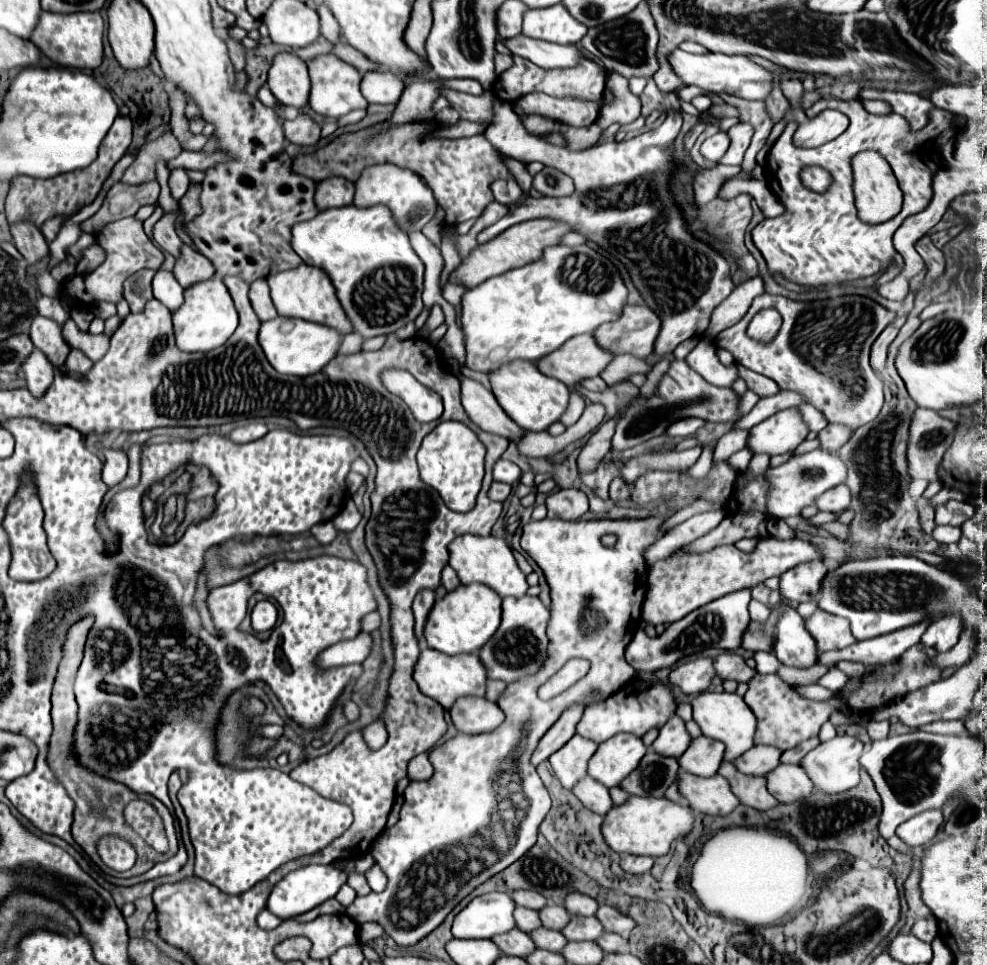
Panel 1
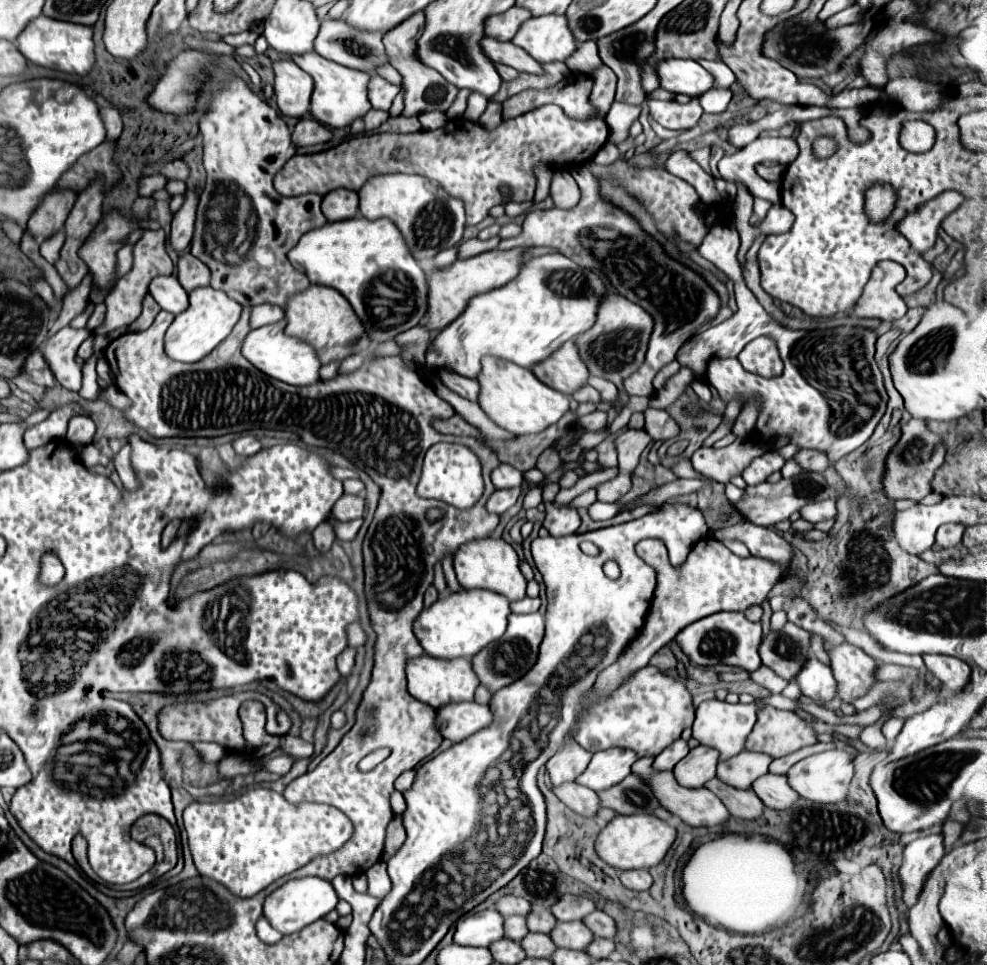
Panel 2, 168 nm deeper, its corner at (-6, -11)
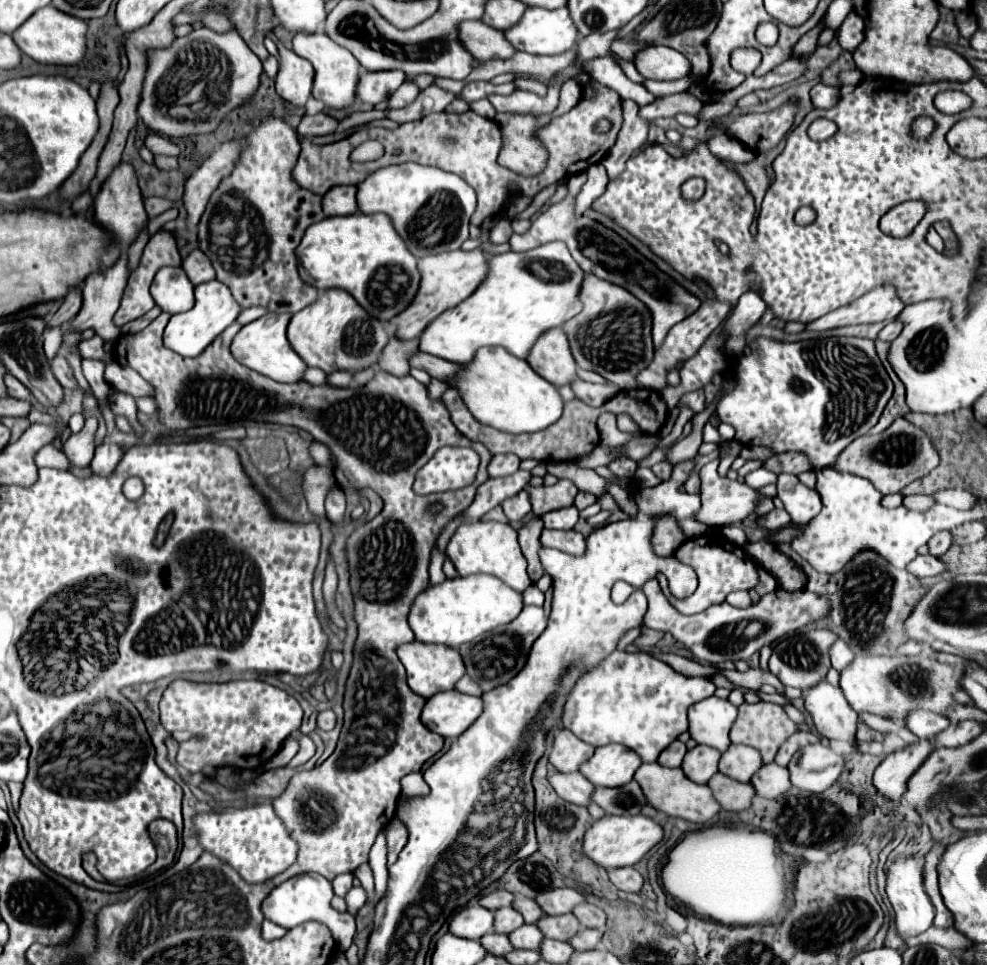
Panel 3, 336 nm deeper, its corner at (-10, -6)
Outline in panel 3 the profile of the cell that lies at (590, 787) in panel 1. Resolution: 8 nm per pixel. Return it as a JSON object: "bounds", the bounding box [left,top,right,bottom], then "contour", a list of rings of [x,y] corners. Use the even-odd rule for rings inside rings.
{"bounds":[550,772,594,806],"contour":[[[556,772],[554,776],[550,776],[550,784],[562,800],[578,806],[586,806],[590,802],[590,794],[594,792],[594,786],[580,772]]]}

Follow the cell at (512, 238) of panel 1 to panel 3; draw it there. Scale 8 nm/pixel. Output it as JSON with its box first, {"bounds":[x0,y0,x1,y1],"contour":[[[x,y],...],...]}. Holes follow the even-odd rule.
{"bounds":[390,248,488,340],"contour":[[[476,248],[472,252],[454,250],[454,252],[442,252],[442,254],[420,258],[418,260],[418,270],[422,274],[420,288],[418,288],[414,300],[410,302],[410,306],[406,306],[406,310],[402,310],[402,314],[390,318],[390,324],[396,328],[394,336],[398,340],[418,338],[420,332],[426,328],[426,324],[432,318],[442,314],[442,310],[448,310],[454,304],[460,304],[464,298],[468,298],[478,288],[482,278],[486,278],[486,262],[488,262],[488,256],[480,248]]]}

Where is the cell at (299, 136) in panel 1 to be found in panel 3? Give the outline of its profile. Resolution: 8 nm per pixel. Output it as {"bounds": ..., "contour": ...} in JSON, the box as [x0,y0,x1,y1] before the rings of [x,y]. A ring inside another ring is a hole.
{"bounds":[298,112,338,138],"contour":[[[324,112],[314,114],[314,116],[308,116],[308,114],[306,114],[306,116],[302,116],[302,120],[300,120],[298,134],[300,134],[300,136],[306,136],[306,138],[324,136],[324,134],[332,134],[332,132],[336,130],[336,126],[338,126],[338,122],[336,122],[332,116],[324,114]]]}

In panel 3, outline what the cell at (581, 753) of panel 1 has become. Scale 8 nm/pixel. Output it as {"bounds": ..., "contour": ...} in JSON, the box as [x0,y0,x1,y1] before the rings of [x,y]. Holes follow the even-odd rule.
{"bounds":[550,728,594,772],"contour":[[[562,728],[554,736],[554,746],[550,752],[550,764],[556,766],[558,772],[576,772],[586,758],[594,754],[594,746],[576,738],[570,730]]]}

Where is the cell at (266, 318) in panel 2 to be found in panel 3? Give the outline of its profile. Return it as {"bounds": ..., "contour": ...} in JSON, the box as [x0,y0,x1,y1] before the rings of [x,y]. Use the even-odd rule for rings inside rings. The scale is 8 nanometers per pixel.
{"bounds":[236,306,266,326],"contour":[[[258,306],[258,308],[244,308],[244,310],[240,312],[240,316],[236,318],[236,322],[244,326],[244,324],[248,324],[248,322],[260,318],[260,314],[266,314],[266,310],[262,310],[260,306]]]}

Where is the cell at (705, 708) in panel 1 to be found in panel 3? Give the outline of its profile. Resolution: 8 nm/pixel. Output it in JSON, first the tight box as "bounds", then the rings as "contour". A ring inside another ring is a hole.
{"bounds":[688,696,738,752],"contour":[[[710,696],[690,706],[688,710],[688,732],[696,744],[712,746],[724,752],[730,746],[730,726],[738,716],[738,708],[728,700]]]}

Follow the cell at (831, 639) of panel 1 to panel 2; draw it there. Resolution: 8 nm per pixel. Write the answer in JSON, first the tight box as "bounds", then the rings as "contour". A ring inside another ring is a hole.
{"bounds":[828,641,876,703],"contour":[[[842,641],[834,645],[828,655],[834,679],[838,681],[838,697],[842,701],[850,703],[874,685],[872,673],[876,669],[876,661],[860,647]]]}

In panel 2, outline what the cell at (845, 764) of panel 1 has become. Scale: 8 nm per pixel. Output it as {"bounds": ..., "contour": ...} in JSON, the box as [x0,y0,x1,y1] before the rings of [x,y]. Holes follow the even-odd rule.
{"bounds":[788,749,854,803],"contour":[[[832,749],[824,753],[810,755],[802,761],[798,761],[788,771],[788,783],[790,787],[804,799],[816,801],[816,803],[840,803],[848,795],[848,785],[854,777],[854,755],[844,749]]]}

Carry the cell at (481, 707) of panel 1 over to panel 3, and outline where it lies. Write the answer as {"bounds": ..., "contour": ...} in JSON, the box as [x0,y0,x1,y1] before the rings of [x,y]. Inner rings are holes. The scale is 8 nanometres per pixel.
{"bounds":[420,690,482,738],"contour":[[[446,690],[426,700],[420,720],[428,730],[444,738],[458,738],[480,714],[482,698],[462,694],[458,690]]]}

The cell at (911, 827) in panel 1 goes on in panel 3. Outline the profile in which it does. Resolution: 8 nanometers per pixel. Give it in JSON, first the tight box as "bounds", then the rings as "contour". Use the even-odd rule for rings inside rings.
{"bounds":[886,856,934,938],"contour":[[[906,856],[906,858],[898,860],[888,872],[886,894],[888,894],[888,900],[894,908],[896,932],[900,938],[910,938],[910,936],[918,936],[918,934],[926,932],[934,920],[934,906],[930,904],[930,898],[926,896],[924,886],[922,886],[922,864],[924,864],[924,860]]]}

